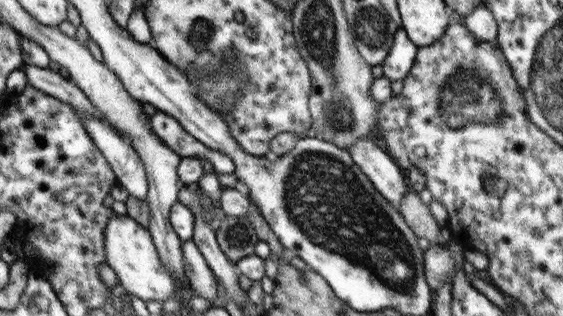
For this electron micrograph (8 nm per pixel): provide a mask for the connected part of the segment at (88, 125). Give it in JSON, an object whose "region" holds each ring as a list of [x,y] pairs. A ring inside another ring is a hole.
{"region":[[[75,109],[73,112],[79,116],[79,120],[83,122],[83,128],[105,156],[109,167],[115,173],[117,184],[123,186],[130,196],[134,196],[138,200],[146,200],[148,180],[143,162],[137,152],[129,143],[125,142],[123,136],[117,135],[103,121],[99,121],[91,115],[83,115]]]}

